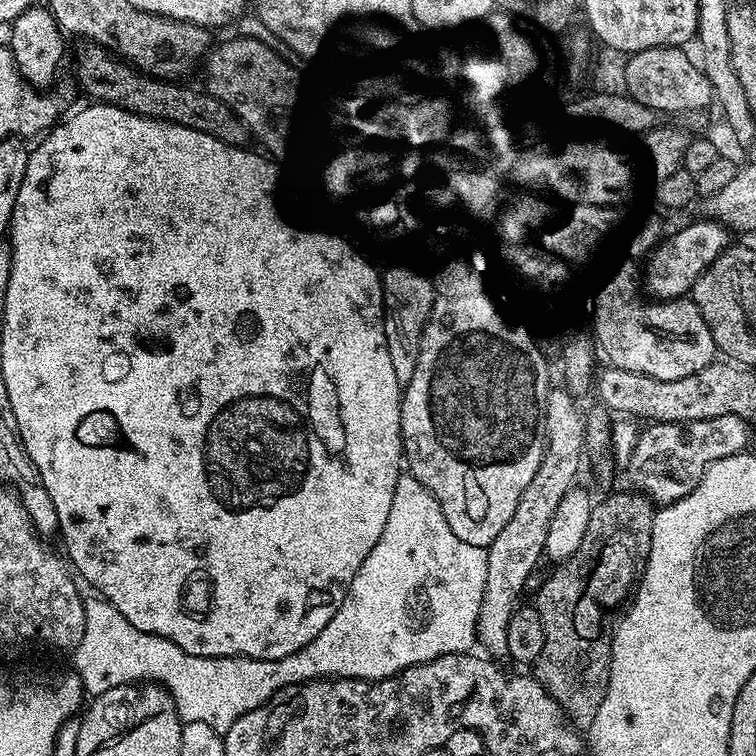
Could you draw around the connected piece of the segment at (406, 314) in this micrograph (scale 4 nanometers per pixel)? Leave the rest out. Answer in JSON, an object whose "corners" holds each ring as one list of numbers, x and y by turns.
{"corners":[[396,264,393,268,383,269,382,291,384,294,384,334,386,350,389,351,390,363,394,376,401,388,408,386,418,362,420,339,424,327,434,307,434,289,431,279,404,264]]}

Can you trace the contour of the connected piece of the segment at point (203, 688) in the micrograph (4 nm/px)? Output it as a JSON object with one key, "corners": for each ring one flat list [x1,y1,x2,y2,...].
{"corners":[[402,474,394,486,394,499,390,502,390,515,386,518,386,530,382,530,382,538,378,538,378,542,374,542,374,550,370,550,370,554,366,554,366,562,362,562,358,574,354,574,354,582,350,582,346,598,342,602,342,606,338,606,338,614,334,614,334,618,330,618,330,622,326,622,326,630,322,630,322,634,318,634,318,638,314,638,306,646,302,646,302,650,298,650,294,654,286,654,286,658,278,658,277,660,251,660,245,656,191,656,182,650,182,646,174,646,174,642,164,636,155,636,130,626,130,622,126,622,126,618,122,618,122,614,118,614,118,610,114,610,114,606,109,604,107,600,103,598,91,600,91,598,88,598,84,602,82,638,77,642,74,649,74,655,76,655,74,672,75,675,80,677,80,684,83,686,85,693,92,698,106,694,106,690,114,690,123,684,155,682,164,687,174,698,176,713,180,715,184,724,206,722,206,726,214,726,216,732,223,734,228,731,229,726,235,720,242,718,242,714,267,704,271,696,284,688,288,688,291,684,304,684,308,680,330,680,333,678,375,682,391,676,398,676,415,664,425,664,446,654,468,652,471,649,471,644,477,643,478,610,482,610,482,596,486,590,487,565,487,551,478,546,470,546,470,542,462,542,458,538,458,534,454,534,454,530,450,530,450,522,446,522,446,514,442,514,442,506,432,497,430,490,426,490,426,486,422,486,422,482,418,482,418,478,414,478,410,474]]}

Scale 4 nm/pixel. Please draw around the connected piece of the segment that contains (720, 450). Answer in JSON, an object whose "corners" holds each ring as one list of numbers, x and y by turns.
{"corners":[[723,416,713,420,691,420,689,424,647,425,636,439,634,454,628,459,626,471,632,475,637,489,649,500,663,506,686,498,702,482,709,464,727,456,737,456,749,446,750,426,737,416]]}

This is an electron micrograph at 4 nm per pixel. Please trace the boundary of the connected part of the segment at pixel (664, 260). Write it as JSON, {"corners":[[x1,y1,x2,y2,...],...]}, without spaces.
{"corners":[[711,218,703,219,678,229,669,240,667,237,651,255,652,261,648,264,646,288,649,293,652,291,656,295,654,297,657,301,678,300,687,297,692,291,694,282,698,282,701,274,711,267,725,248,729,247,729,229]]}

